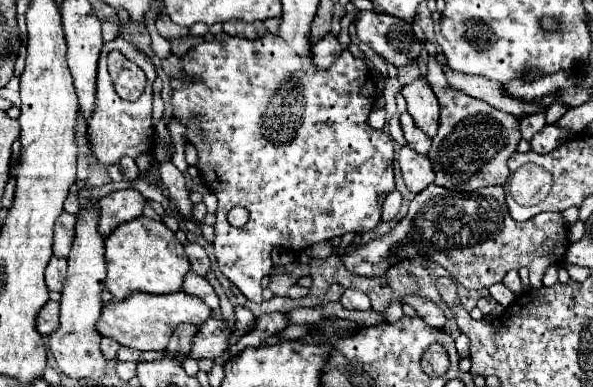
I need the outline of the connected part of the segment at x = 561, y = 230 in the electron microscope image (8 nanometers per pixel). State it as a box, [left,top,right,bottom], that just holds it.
[345,185,567,289]

